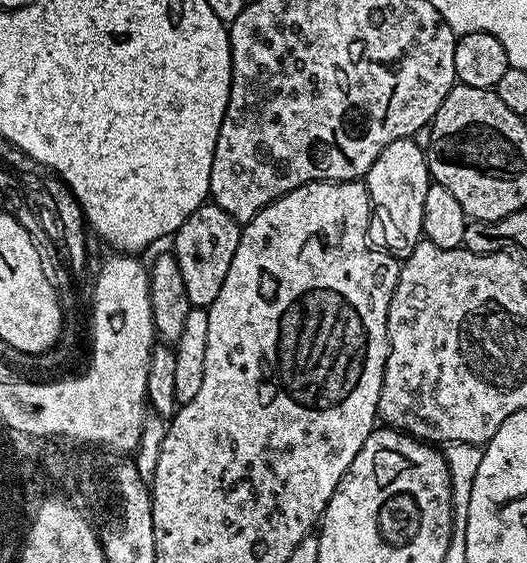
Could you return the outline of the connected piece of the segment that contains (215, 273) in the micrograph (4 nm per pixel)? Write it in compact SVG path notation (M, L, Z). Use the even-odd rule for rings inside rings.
M207 202L201 204L180 226L172 237L172 251L180 266L180 275L184 278L184 286L188 290L188 302L191 308L208 309L216 297L220 295L220 286L224 286L224 277L228 274L228 266L232 266L232 258L236 255L236 246L240 242L243 225L228 214L219 204Z

